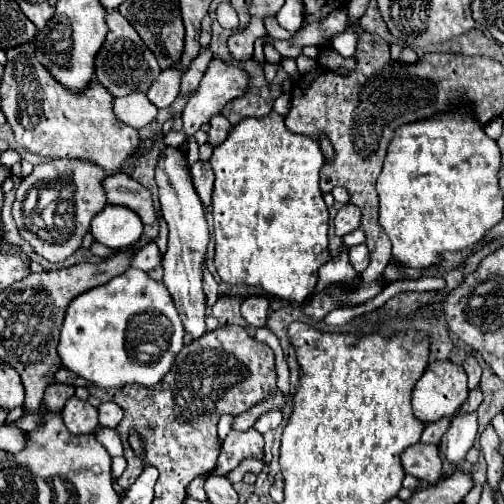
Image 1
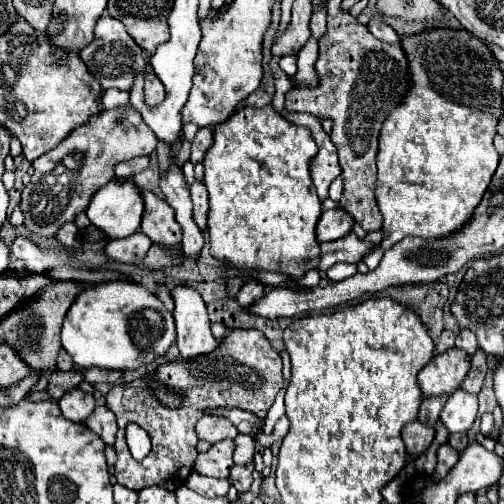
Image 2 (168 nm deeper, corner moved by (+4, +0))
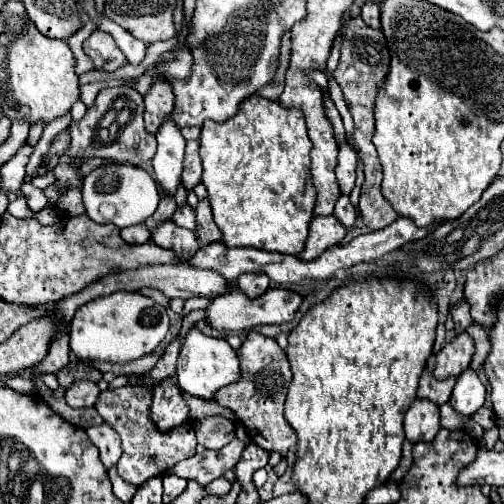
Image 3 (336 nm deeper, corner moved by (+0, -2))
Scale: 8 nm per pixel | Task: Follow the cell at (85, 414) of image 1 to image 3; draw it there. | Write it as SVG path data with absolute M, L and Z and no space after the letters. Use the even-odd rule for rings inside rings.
M77 381L65 393L65 399L71 407L93 407L97 397L99 387L93 381Z

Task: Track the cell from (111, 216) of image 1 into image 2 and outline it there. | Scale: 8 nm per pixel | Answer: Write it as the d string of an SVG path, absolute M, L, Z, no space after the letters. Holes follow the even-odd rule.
M131 179L109 181L87 207L89 221L109 239L123 239L139 231L143 201L139 187Z

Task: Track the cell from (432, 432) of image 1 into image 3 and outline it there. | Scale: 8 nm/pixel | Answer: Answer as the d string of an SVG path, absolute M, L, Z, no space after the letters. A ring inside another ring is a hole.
M429 367L423 369L423 375L419 379L419 389L417 389L417 397L421 399L429 399L435 405L443 405L449 401L451 391L455 387L455 379L437 379L433 375L433 371Z

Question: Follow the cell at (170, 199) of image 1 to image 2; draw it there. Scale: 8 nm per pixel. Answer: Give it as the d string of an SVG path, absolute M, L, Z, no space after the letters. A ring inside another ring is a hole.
M181 283L173 287L171 297L175 301L173 319L177 325L177 347L181 357L211 353L217 347L217 339L211 335L211 321L199 291Z

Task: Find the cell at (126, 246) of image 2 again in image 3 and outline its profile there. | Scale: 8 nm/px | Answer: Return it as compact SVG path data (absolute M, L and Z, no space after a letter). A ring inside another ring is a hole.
M145 225L125 227L125 229L121 229L121 237L123 237L123 241L129 243L129 245L139 245L139 243L149 241L149 231L147 231Z

